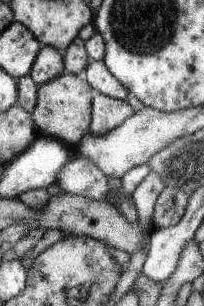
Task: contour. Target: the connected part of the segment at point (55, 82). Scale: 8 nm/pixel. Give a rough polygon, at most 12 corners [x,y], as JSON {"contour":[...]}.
{"contour":[[64,72],[39,86],[41,136],[76,147],[91,132],[91,85]]}

